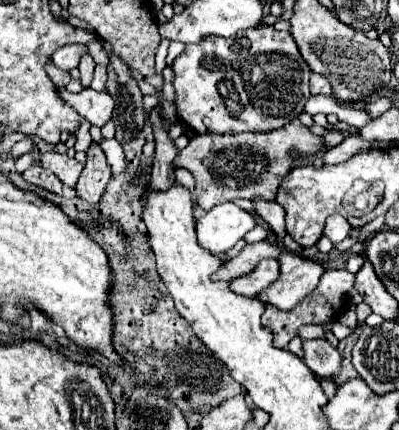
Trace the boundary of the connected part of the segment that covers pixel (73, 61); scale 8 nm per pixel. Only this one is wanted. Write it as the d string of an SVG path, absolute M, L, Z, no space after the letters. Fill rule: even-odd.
M65 44L61 48L57 48L53 52L53 64L61 70L73 70L79 66L79 60L81 56L87 52L87 46L79 46L79 44Z

